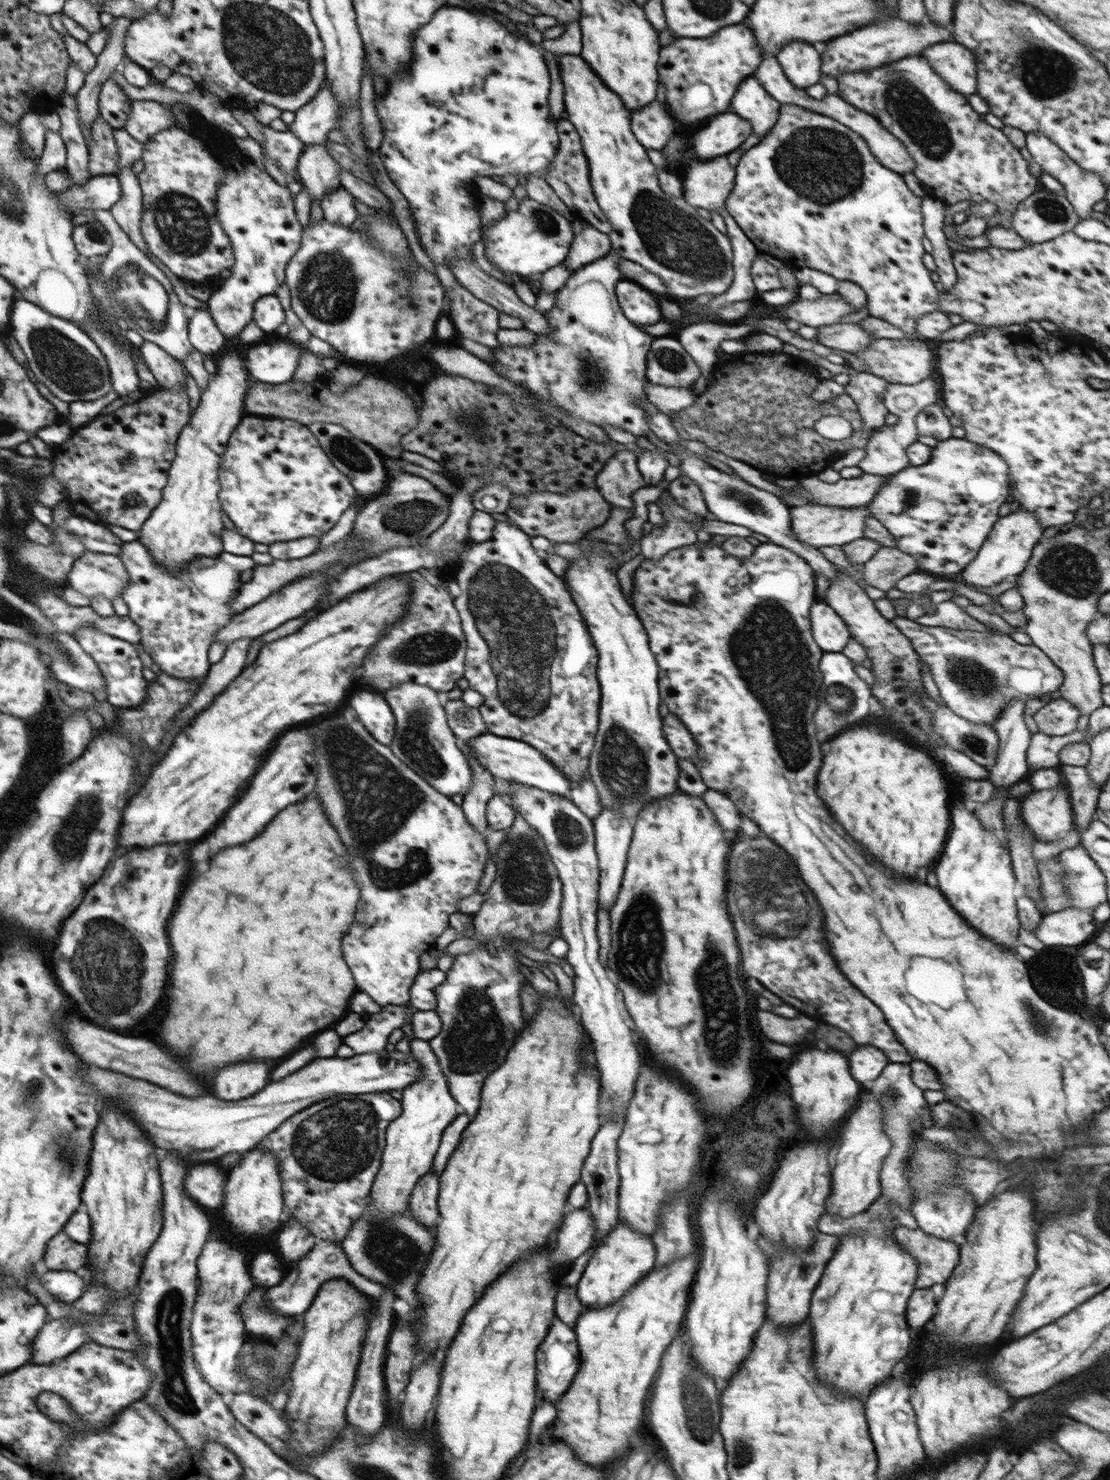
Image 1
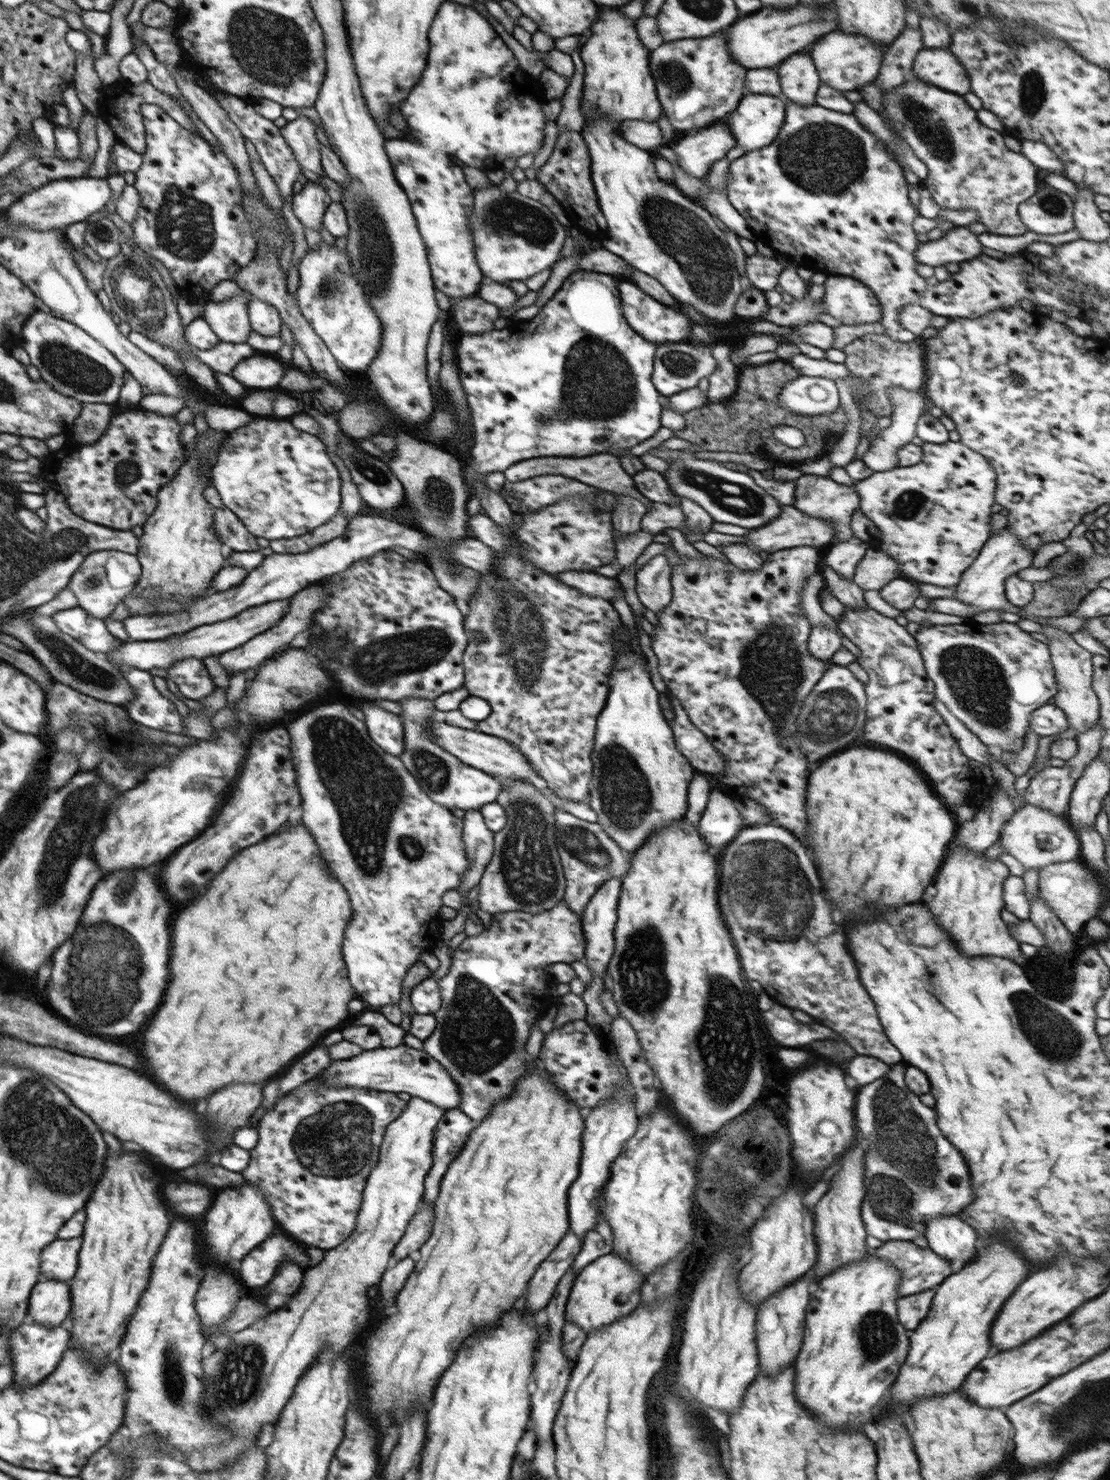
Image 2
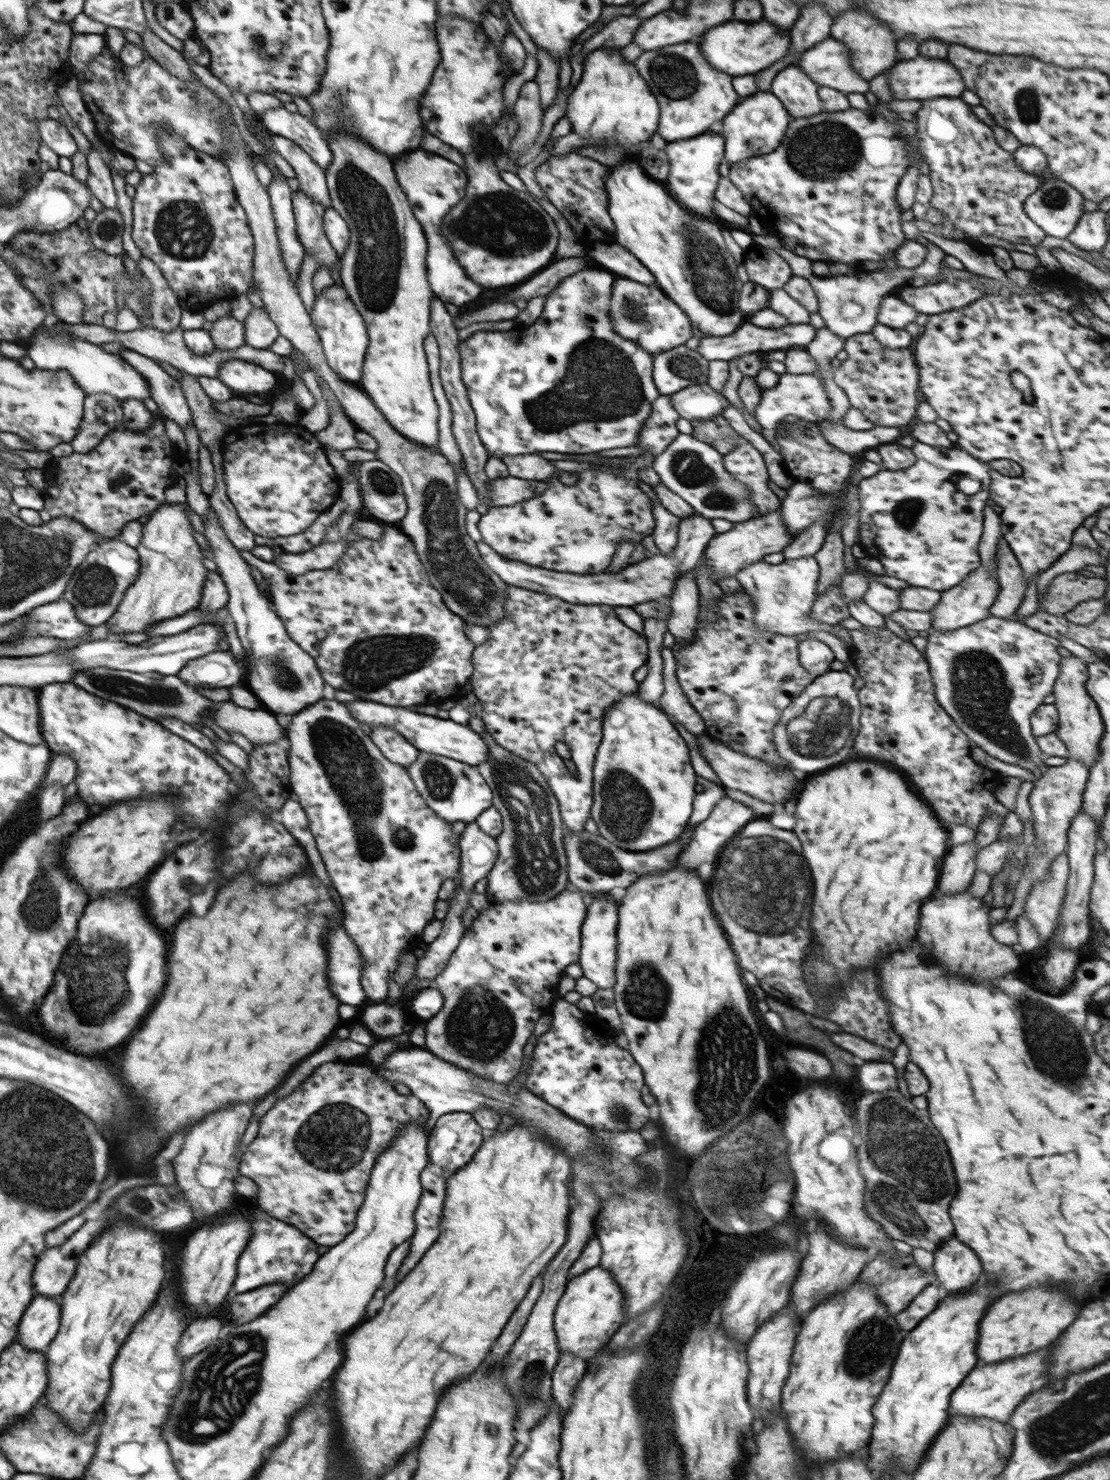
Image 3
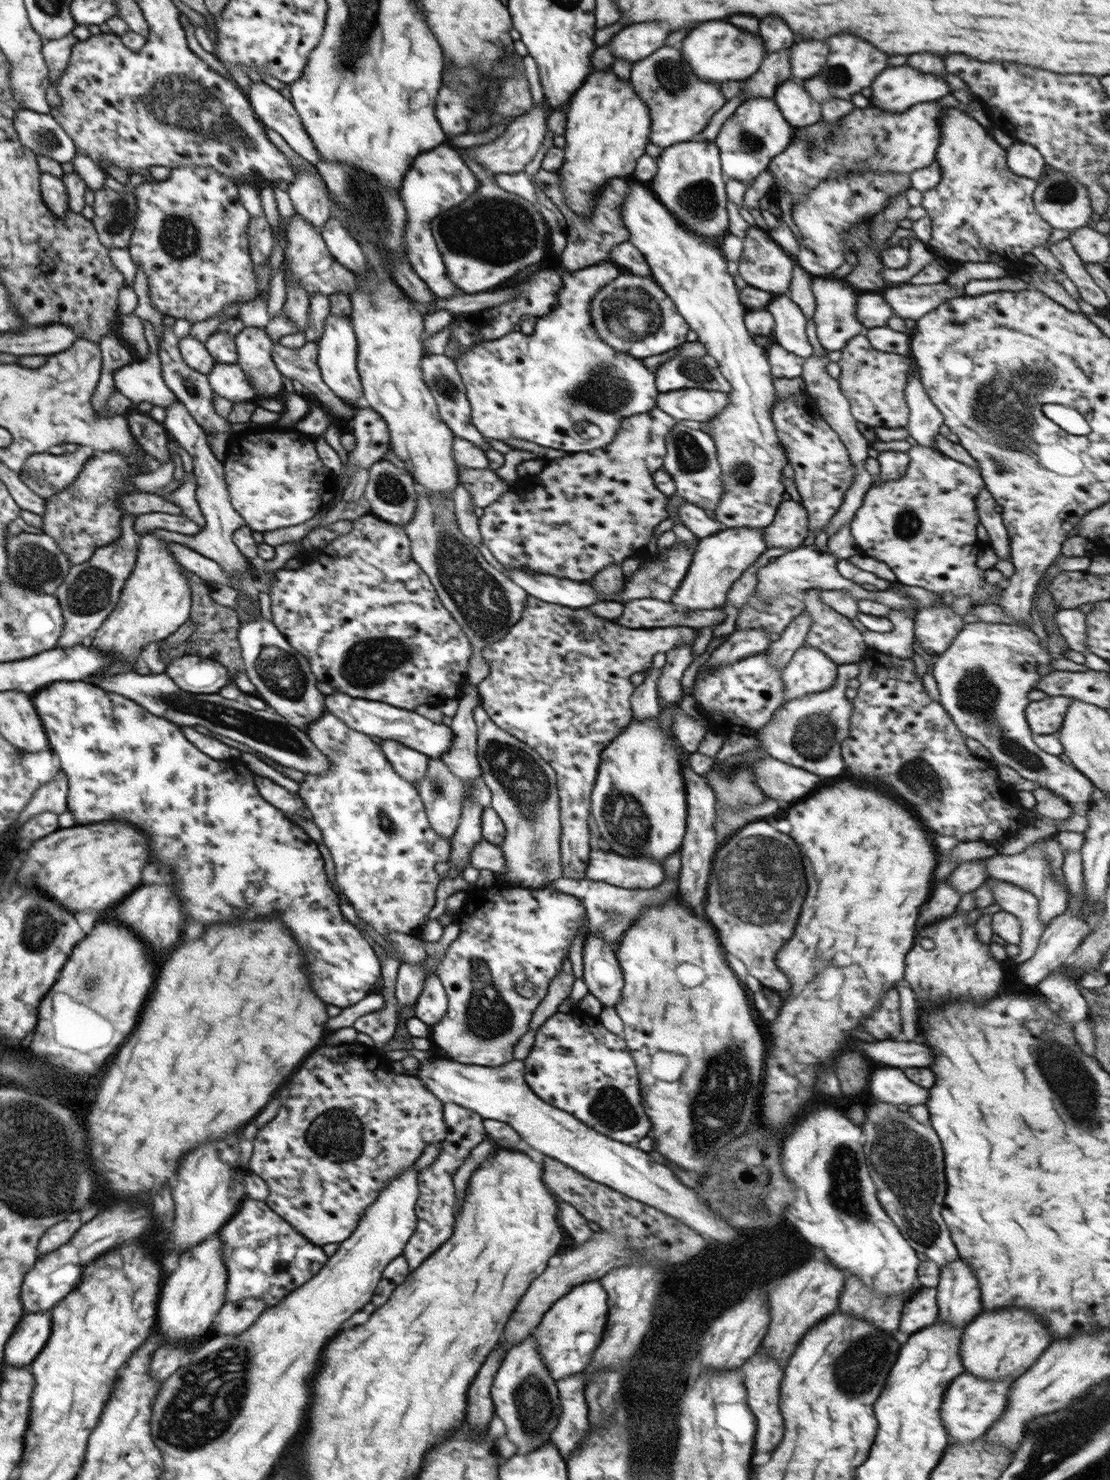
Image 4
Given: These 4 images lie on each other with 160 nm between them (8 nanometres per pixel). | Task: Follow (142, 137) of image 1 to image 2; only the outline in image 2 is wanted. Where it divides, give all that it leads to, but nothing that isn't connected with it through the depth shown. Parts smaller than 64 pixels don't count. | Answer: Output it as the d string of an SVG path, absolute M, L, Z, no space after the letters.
M120 79L108 88L103 88L99 94L97 102L99 103L98 113L104 119L104 122L110 126L112 132L115 134L117 141L128 145L134 152L140 154L145 153L145 124L143 123L143 116L141 108L144 105L156 105L163 111L166 111L182 128L189 130L196 136L201 136L196 124L188 113L180 107L180 103L172 96L157 90L150 81L146 80L140 84L132 84L128 80Z

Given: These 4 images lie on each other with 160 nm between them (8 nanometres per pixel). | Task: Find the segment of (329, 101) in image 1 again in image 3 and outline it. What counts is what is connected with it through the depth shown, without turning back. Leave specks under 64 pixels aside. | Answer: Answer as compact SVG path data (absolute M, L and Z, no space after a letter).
M272 135L273 148L289 162L296 173L296 179L300 183L300 192L307 194L314 202L328 207L331 198L327 188L325 170L320 168L310 155L293 140L280 135Z

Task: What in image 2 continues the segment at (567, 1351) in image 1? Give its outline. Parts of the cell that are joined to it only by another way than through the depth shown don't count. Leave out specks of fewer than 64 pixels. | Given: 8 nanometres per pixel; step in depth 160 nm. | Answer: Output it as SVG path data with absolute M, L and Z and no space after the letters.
M570 1268L566 1274L558 1281L556 1290L550 1298L549 1303L544 1308L547 1312L549 1324L549 1337L545 1340L535 1355L535 1362L533 1364L533 1383L531 1388L531 1417L533 1420L533 1431L537 1436L537 1444L542 1444L545 1440L553 1440L553 1426L556 1415L560 1411L567 1385L569 1384L570 1376L572 1374L572 1364L562 1353L562 1328L565 1323L565 1306L568 1300L568 1295L571 1291L574 1279L577 1277L575 1270Z

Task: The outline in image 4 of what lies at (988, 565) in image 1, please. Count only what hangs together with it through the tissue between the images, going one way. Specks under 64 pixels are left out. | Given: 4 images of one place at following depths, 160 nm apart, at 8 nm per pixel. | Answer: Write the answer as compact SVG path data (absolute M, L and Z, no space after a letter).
M944 603L938 607L916 610L913 634L911 639L917 640L924 650L934 654L942 654L965 625L962 616L952 611L951 604Z

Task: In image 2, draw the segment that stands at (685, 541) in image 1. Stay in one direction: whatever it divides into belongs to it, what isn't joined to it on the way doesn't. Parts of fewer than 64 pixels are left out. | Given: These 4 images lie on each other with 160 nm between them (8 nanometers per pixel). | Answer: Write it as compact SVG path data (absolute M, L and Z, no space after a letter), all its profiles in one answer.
M658 554L638 569L635 574L635 589L640 602L656 615L671 603L673 597L671 571L667 557Z

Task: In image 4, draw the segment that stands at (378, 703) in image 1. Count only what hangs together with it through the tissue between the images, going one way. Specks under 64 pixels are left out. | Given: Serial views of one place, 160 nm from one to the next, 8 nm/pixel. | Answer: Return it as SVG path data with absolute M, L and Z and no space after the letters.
M383 739L380 746L392 768L410 784L416 786L417 782L427 774L429 756L395 740Z

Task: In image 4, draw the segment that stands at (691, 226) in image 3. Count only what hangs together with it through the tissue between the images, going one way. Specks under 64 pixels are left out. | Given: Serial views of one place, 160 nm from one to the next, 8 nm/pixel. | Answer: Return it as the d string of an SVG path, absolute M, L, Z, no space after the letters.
M628 178L630 191L625 198L622 214L631 237L630 242L638 248L649 264L650 276L661 286L661 289L672 299L680 316L689 324L690 330L698 335L701 342L717 362L717 367L730 383L732 392L728 393L730 404L708 421L709 436L715 442L718 463L720 464L723 493L715 508L716 519L726 529L750 528L766 529L775 518L779 504L784 501L786 488L782 483L782 469L789 464L784 446L772 422L770 408L774 403L774 384L767 351L756 344L751 332L745 327L745 315L748 309L740 302L739 292L733 276L728 273L727 260L719 246L714 245L710 237L698 236L680 223L676 217L657 199L647 183Z

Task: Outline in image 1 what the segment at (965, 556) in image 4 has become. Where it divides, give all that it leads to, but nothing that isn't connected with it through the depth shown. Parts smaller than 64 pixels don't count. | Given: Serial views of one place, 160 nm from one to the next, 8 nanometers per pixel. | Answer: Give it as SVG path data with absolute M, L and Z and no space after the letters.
M965 438L941 440L938 446L931 450L932 458L928 463L909 466L891 475L867 507L871 516L890 532L895 540L895 547L916 559L919 571L938 574L943 579L952 579L952 576L956 576L974 560L994 524L999 520L999 505L1006 502L1010 492L1010 469L996 452Z

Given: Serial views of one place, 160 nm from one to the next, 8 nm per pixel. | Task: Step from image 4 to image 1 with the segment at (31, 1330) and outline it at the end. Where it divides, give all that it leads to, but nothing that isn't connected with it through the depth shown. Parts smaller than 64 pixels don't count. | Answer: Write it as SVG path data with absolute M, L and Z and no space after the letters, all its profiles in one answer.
M49 1270L40 1277L39 1281L50 1296L66 1304L78 1300L88 1287L88 1284L84 1283L76 1273L62 1270Z

